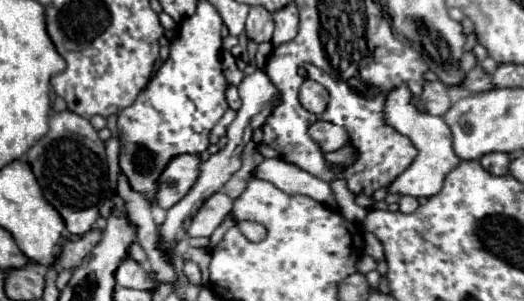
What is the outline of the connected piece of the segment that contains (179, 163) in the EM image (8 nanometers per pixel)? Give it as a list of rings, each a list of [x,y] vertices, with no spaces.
[[[179,155],[159,177],[159,193],[155,197],[161,209],[171,209],[193,187],[199,175],[201,159],[197,155]]]

